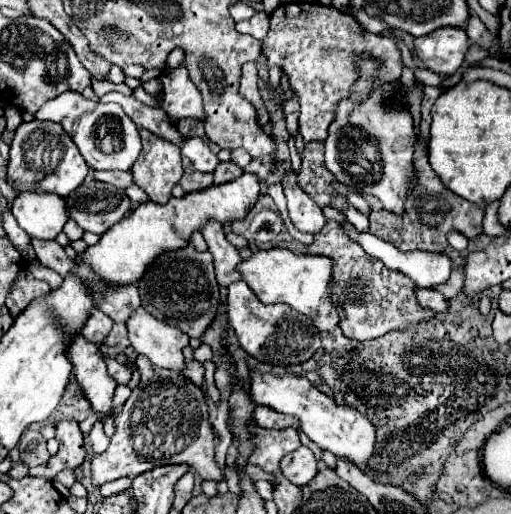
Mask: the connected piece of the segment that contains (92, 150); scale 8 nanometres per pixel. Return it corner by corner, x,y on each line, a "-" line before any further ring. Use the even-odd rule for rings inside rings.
63,92
63,96
49,100
37,110
35,118
61,124
77,144
85,162
95,170
129,170
141,152
141,136
129,116
107,116
101,104
81,96
79,92

